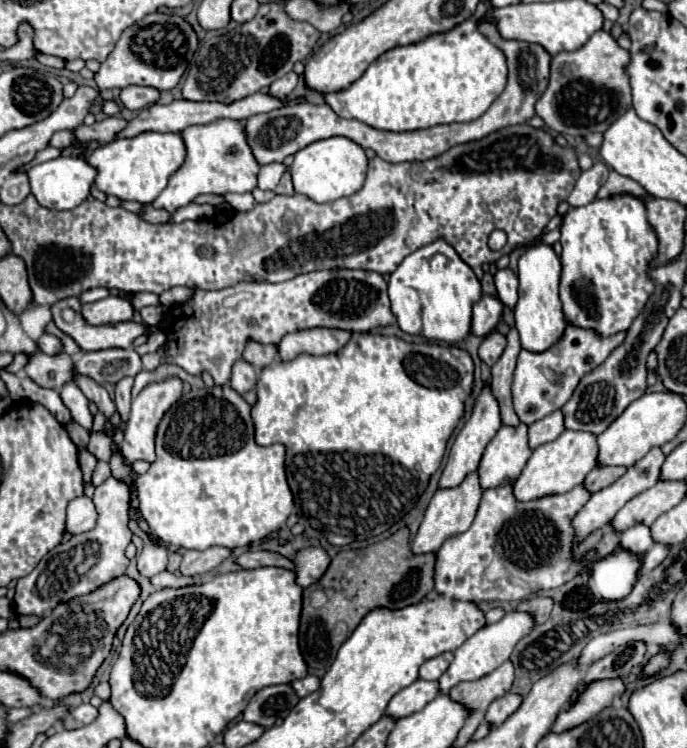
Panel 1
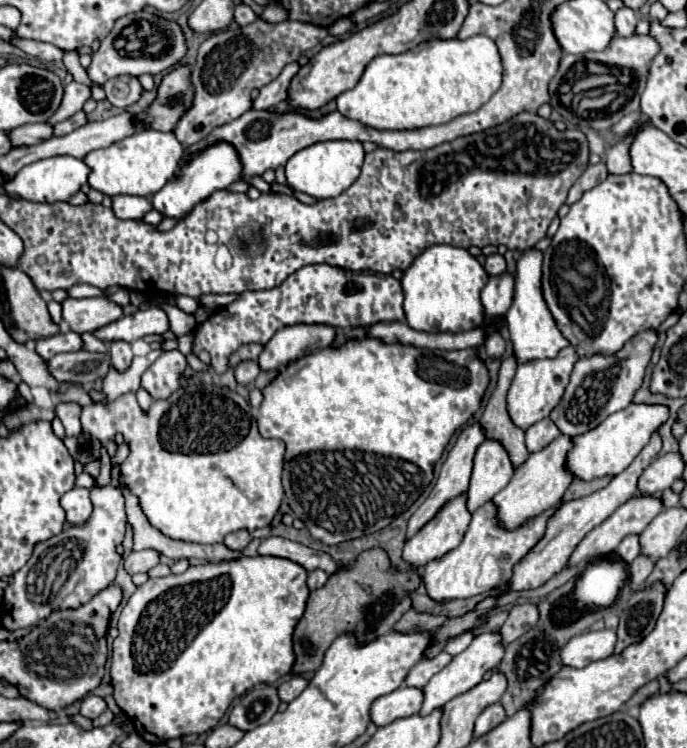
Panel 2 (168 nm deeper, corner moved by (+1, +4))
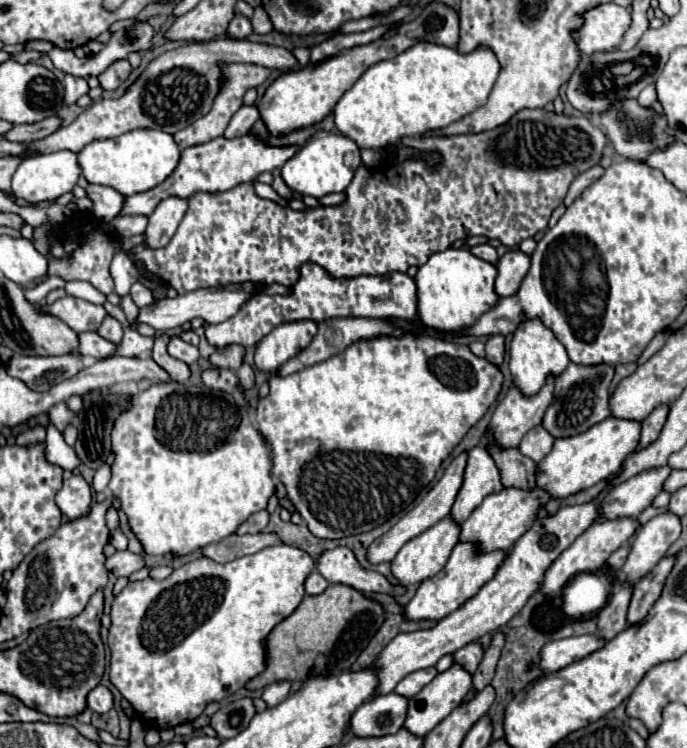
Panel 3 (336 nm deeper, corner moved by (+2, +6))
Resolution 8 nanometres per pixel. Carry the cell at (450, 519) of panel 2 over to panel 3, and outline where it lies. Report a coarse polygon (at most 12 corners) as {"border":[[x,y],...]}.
{"border":[[441,518],[391,560],[401,584],[435,576],[459,542],[461,524]]}

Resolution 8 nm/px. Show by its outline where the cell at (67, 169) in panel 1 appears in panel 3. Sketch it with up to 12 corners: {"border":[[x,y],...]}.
{"border":[[69,150],[25,158],[13,194],[27,202],[55,200],[81,176]]}

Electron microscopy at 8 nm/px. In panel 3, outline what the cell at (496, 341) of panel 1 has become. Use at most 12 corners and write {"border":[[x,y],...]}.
{"border":[[491,336],[485,344],[487,360],[501,366],[505,338]]}

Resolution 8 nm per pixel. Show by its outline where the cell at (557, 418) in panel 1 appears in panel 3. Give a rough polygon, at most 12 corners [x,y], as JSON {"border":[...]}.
{"border":[[539,426],[523,436],[519,450],[535,462],[551,452],[553,436]]}

